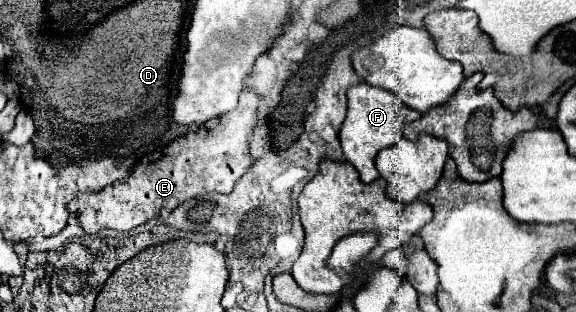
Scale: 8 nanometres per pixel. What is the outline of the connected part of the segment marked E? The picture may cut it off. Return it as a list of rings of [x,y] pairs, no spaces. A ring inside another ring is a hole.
[[[244,91],[234,111],[206,121],[194,133],[172,141],[160,153],[152,155],[152,159],[142,157],[128,181],[112,183],[104,191],[88,197],[78,197],[68,205],[70,213],[78,213],[80,225],[90,235],[100,229],[130,231],[146,223],[150,217],[158,217],[162,209],[172,211],[188,199],[202,197],[206,193],[230,193],[234,183],[256,161],[250,153],[250,137],[258,127],[258,103],[260,99],[256,93]],[[174,155],[180,159],[172,159]]]

